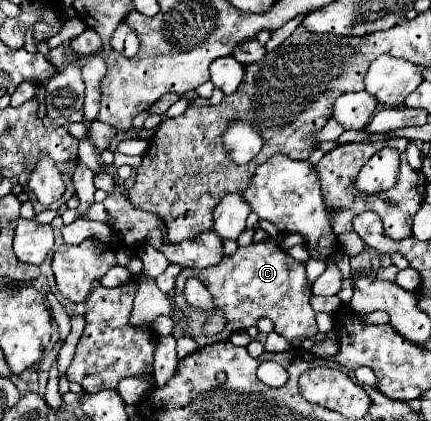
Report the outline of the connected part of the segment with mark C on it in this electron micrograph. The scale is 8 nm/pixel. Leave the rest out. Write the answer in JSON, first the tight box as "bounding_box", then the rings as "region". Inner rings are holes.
{"bounding_box":[194,241,318,348],"region":[[[274,241],[252,243],[248,247],[240,247],[234,257],[224,257],[216,267],[194,271],[194,275],[206,285],[212,293],[216,307],[226,313],[226,329],[212,337],[202,335],[198,329],[194,340],[200,348],[213,343],[229,340],[232,333],[246,331],[256,325],[262,317],[272,319],[274,331],[288,339],[294,347],[296,343],[318,333],[314,321],[314,309],[310,307],[310,283],[306,279],[304,265],[294,261],[288,253],[284,253]]]}

